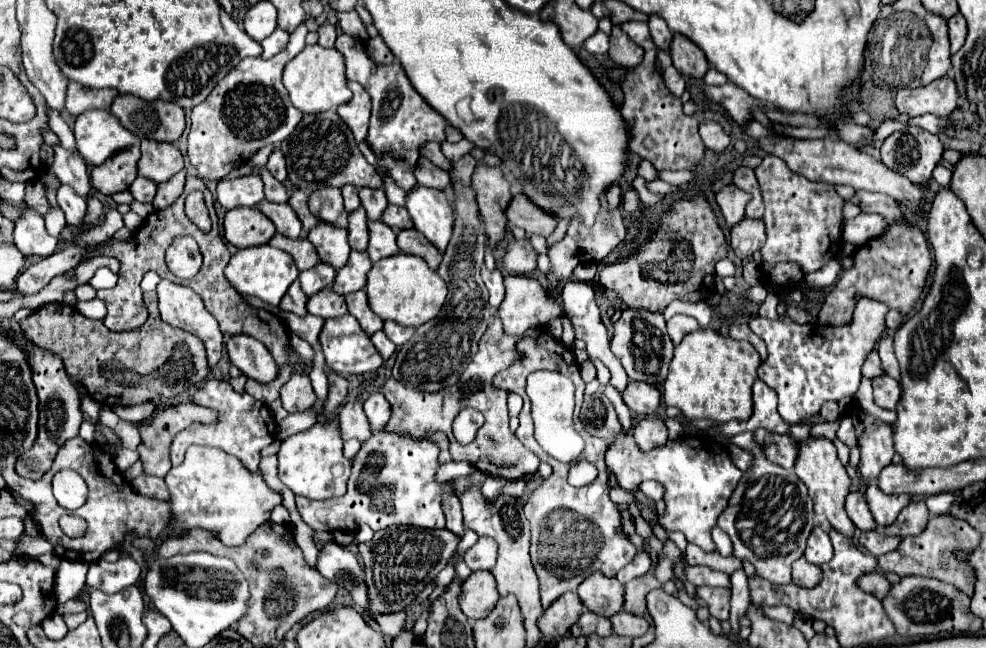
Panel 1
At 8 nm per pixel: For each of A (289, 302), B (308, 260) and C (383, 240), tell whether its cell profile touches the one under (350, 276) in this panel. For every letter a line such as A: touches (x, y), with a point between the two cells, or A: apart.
A: apart
B: apart
C: touches (369, 256)

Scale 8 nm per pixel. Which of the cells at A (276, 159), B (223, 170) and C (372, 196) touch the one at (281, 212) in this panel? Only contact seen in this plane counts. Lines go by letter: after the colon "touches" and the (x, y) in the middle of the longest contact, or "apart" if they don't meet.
A: apart
B: apart
C: apart

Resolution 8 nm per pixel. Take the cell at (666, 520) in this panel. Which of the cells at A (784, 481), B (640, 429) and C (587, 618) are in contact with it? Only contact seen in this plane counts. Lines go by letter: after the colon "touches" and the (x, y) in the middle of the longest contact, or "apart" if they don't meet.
A: touches (729, 498)
B: touches (646, 450)
C: apart

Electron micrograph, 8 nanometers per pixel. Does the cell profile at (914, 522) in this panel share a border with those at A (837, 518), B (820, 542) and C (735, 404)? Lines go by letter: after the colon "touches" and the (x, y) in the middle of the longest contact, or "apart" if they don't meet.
A: apart
B: apart
C: apart

